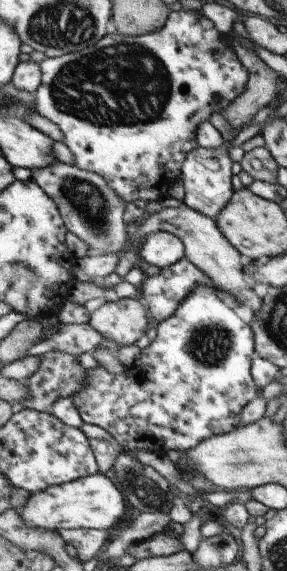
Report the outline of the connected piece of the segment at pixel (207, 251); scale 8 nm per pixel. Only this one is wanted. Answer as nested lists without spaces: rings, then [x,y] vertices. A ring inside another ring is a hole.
[[[185,204],[175,208],[162,208],[158,212],[144,217],[143,223],[137,226],[136,231],[141,238],[144,238],[147,233],[157,231],[176,236],[182,242],[184,258],[193,264],[195,268],[203,271],[207,278],[210,278],[213,288],[230,295],[235,300],[231,304],[232,307],[236,307],[237,304],[249,306],[254,315],[258,313],[262,302],[253,291],[251,282],[241,272],[243,265],[241,261],[243,259],[235,248],[227,242],[213,219],[191,210]]]

